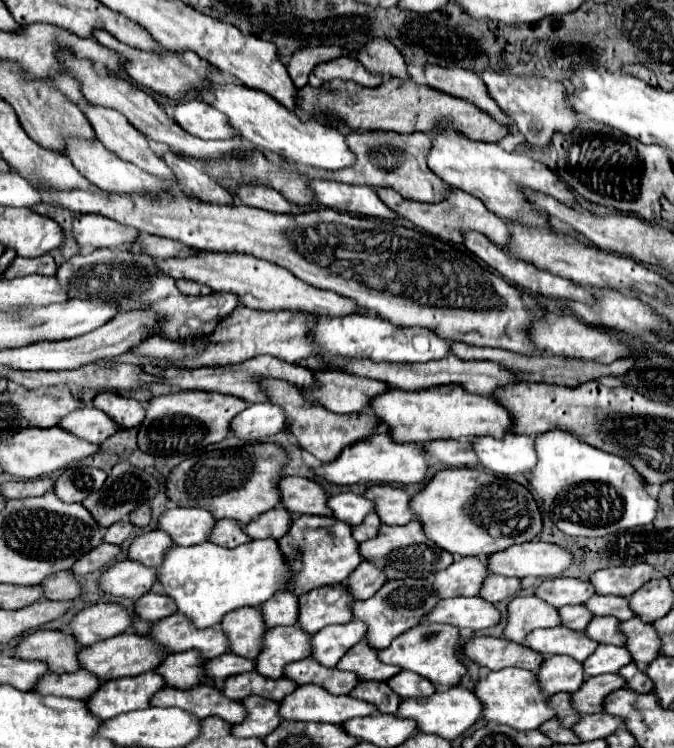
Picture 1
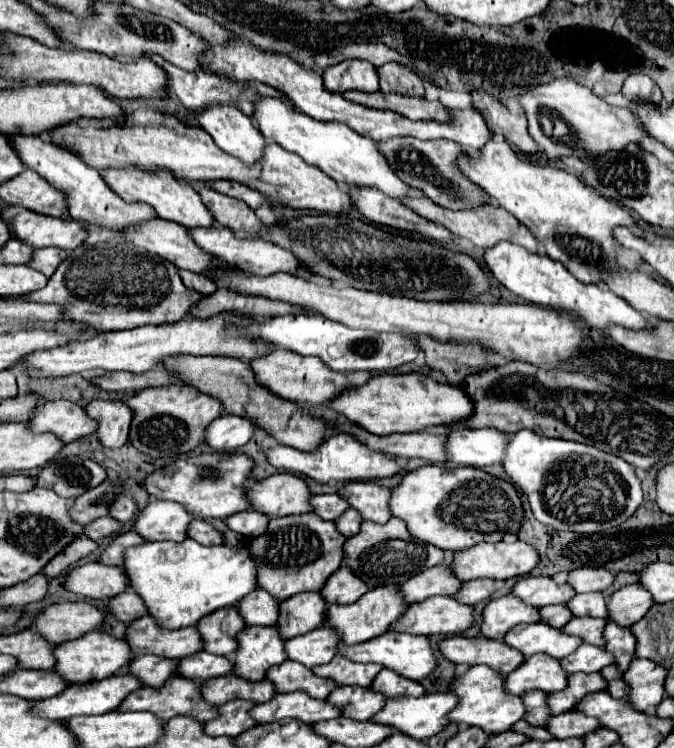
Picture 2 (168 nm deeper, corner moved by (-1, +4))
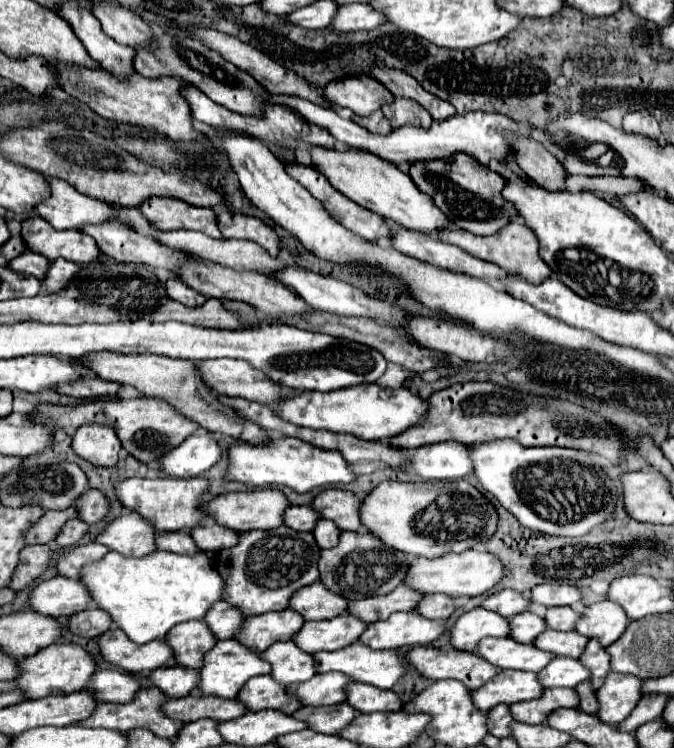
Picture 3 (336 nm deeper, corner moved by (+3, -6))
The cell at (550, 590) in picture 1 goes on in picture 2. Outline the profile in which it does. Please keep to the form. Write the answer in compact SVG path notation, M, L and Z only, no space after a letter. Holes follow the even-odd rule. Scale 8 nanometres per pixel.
M523 576L515 582L511 594L537 608L547 604L565 604L575 596L573 588L567 584L557 584L549 576Z

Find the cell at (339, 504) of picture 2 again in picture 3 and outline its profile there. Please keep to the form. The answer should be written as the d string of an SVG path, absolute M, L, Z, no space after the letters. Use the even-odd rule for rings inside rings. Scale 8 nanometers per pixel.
M289 506L289 510L285 512L285 524L301 532L311 532L319 518L321 516L311 506Z

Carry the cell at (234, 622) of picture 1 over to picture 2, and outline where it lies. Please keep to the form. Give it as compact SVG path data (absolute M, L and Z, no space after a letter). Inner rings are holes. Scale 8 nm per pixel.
M221 608L221 612L213 612L213 616L205 616L205 620L197 624L197 632L201 632L201 640L205 640L205 650L227 658L237 650L235 636L243 628L245 622L235 608Z

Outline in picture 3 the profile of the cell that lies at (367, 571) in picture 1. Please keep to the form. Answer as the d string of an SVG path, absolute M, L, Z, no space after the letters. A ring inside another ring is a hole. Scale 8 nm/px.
M321 582L297 590L291 598L291 608L303 614L305 620L331 620L343 614L347 604L349 602L343 596L327 590Z

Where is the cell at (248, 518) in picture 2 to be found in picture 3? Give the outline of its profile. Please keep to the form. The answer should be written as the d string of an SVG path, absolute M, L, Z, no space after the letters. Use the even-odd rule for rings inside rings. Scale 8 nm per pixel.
M209 522L205 526L193 528L191 536L197 542L197 546L201 546L203 552L231 548L231 546L235 546L239 542L239 532L233 532L233 530L225 528L225 526L219 526L217 522Z

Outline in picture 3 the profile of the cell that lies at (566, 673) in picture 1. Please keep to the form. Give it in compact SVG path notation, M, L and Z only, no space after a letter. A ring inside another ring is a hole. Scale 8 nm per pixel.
M501 670L493 682L487 682L485 686L473 690L473 702L479 710L487 712L495 708L497 704L515 704L523 700L541 698L543 686L537 680L537 674L533 672L521 672L521 670Z

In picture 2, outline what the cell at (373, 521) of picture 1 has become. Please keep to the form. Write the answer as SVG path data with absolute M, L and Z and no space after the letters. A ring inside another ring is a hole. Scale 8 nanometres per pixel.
M353 508L345 510L345 514L335 520L337 532L341 532L341 534L347 536L347 538L349 538L349 536L355 536L355 534L359 532L359 524L361 524L361 516L359 516L359 512L355 512Z

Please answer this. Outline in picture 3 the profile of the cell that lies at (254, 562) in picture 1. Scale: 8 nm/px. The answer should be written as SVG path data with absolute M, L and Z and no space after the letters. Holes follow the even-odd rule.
M109 552L105 560L85 566L81 580L91 590L95 604L107 610L113 622L137 644L165 638L179 622L205 618L211 606L225 596L225 580L205 552L195 556L157 552L149 558L125 558Z

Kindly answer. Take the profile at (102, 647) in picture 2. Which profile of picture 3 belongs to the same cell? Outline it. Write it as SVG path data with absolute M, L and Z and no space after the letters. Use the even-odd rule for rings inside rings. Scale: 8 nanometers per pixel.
M53 644L47 646L45 650L21 660L21 666L25 666L25 674L17 678L19 686L25 688L29 700L45 698L49 694L69 694L69 692L79 692L89 686L93 674L97 672L97 662L95 658L79 644Z

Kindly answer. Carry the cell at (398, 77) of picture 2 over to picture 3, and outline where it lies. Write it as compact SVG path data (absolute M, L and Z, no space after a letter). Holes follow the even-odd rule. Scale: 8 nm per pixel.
M395 98L389 104L383 104L383 114L391 120L391 126L401 126L405 122L417 122L417 126L427 126L431 122L431 114L415 100Z

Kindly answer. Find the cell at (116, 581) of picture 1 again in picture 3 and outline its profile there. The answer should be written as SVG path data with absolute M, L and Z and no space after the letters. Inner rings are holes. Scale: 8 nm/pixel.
M57 576L39 582L39 586L29 596L29 604L41 614L61 618L91 608L93 598L89 588L81 580Z

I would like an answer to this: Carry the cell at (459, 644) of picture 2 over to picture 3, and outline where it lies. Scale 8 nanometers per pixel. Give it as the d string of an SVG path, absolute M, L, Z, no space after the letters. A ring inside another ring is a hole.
M417 646L407 654L407 658L417 670L421 670L425 678L461 680L471 690L481 688L485 682L493 680L501 672L501 668L493 666L479 654L461 652L455 648L439 650L433 646Z

